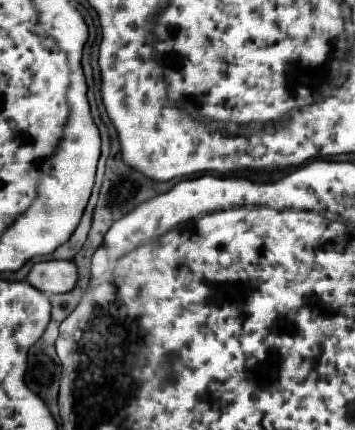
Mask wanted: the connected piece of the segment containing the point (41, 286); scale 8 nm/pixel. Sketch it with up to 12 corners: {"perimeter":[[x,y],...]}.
{"perimeter":[[40,261],[26,279],[42,293],[68,293],[72,261]]}

